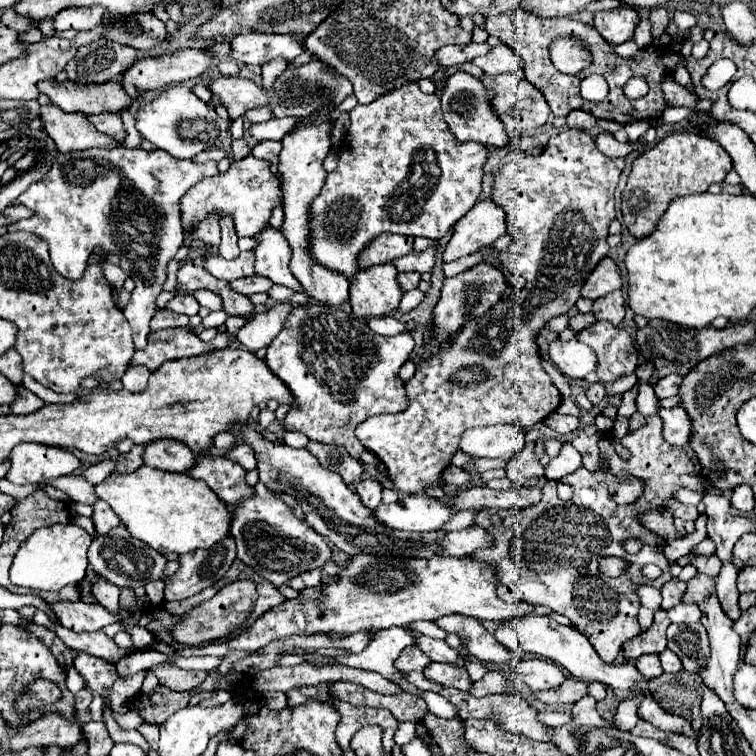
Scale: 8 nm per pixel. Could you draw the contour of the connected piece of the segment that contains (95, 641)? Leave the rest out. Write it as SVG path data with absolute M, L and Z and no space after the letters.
M56 624L56 636L72 650L76 652L90 652L94 656L100 656L100 658L106 658L108 662L118 662L122 656L130 654L128 650L120 648L112 638L108 638L102 630L98 632L82 632L82 634L76 634L76 632L70 632L66 628L60 628L60 624Z

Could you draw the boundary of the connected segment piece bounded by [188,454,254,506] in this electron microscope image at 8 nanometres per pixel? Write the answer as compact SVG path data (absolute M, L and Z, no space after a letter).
M206 454L204 458L196 458L196 466L192 466L188 474L196 480L204 480L228 506L234 506L240 498L254 494L254 488L244 482L246 470L224 456Z

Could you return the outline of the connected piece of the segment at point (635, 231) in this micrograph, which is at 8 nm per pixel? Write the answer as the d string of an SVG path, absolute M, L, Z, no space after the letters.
M676 132L660 140L654 148L642 152L628 176L628 184L622 192L624 222L634 238L650 234L674 198L706 192L710 184L722 184L732 170L732 160L718 142L698 132Z

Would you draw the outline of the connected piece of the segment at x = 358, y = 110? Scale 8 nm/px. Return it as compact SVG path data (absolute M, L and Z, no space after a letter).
M410 82L400 90L380 96L376 102L358 104L350 112L350 138L344 138L340 148L338 168L328 174L318 198L314 198L312 214L312 256L326 268L338 270L352 278L358 272L358 254L366 244L382 232L404 236L424 236L440 240L448 230L476 204L482 182L482 168L488 158L486 148L478 142L458 144L448 124L444 122L440 98L424 94L418 82Z

